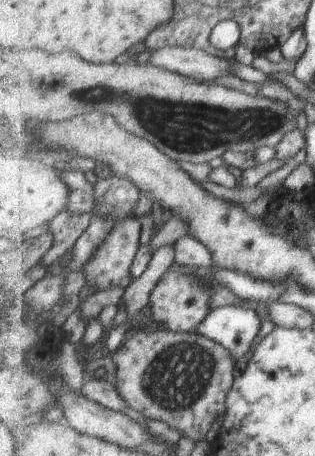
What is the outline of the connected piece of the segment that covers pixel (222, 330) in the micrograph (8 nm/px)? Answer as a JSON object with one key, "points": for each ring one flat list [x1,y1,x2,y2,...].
{"points":[[227,305,212,308,211,314,199,325,197,333,229,349,241,361,261,331,262,317,256,306]]}

